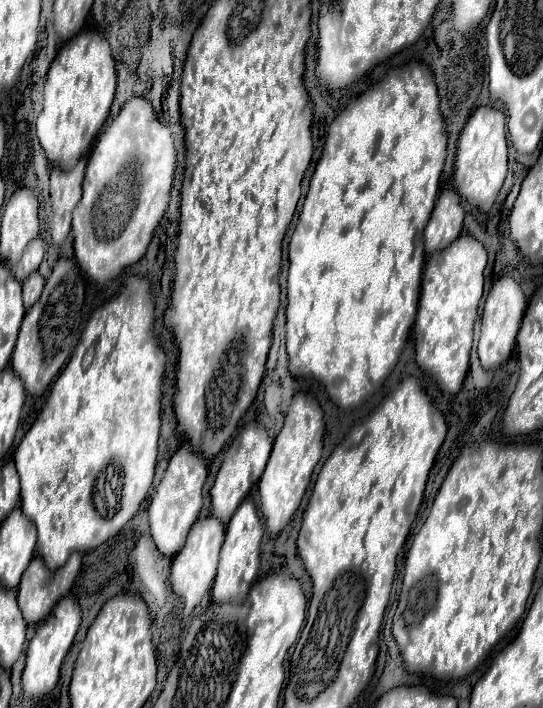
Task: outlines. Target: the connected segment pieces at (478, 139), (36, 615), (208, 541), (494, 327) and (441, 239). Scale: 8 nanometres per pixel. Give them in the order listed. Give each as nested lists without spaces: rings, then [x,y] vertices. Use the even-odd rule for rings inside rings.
[[[481,106],[469,116],[461,136],[457,140],[455,158],[455,188],[463,200],[481,210],[489,210],[499,194],[499,188],[507,174],[507,138],[505,138],[505,114],[491,106]]]
[[[73,552],[73,556],[69,556],[67,564],[63,568],[59,568],[57,572],[51,572],[41,556],[35,556],[29,564],[29,568],[25,570],[25,576],[21,578],[21,584],[17,588],[17,600],[19,600],[19,608],[25,616],[27,624],[39,624],[41,620],[45,620],[45,616],[51,612],[53,604],[57,604],[57,600],[61,596],[65,596],[79,570],[81,570],[81,552]]]
[[[215,516],[199,518],[191,526],[191,530],[189,530],[185,546],[181,548],[181,552],[173,560],[173,566],[171,566],[171,584],[173,584],[173,592],[179,594],[181,600],[183,600],[185,614],[193,612],[193,608],[201,602],[203,594],[213,584],[215,572],[217,572],[219,548],[223,544],[223,534],[225,534],[225,526],[223,526],[223,522],[219,518],[215,518]]]
[[[503,274],[493,282],[489,296],[485,300],[483,320],[481,320],[481,336],[479,336],[479,344],[477,344],[479,360],[485,370],[497,368],[511,356],[511,352],[515,348],[515,338],[519,332],[519,326],[521,326],[521,320],[525,314],[525,306],[527,306],[527,298],[525,298],[521,286],[511,276]]]
[[[445,188],[431,214],[431,220],[423,232],[425,238],[425,252],[431,254],[435,250],[447,248],[461,232],[465,212],[461,208],[461,198],[453,188]]]

